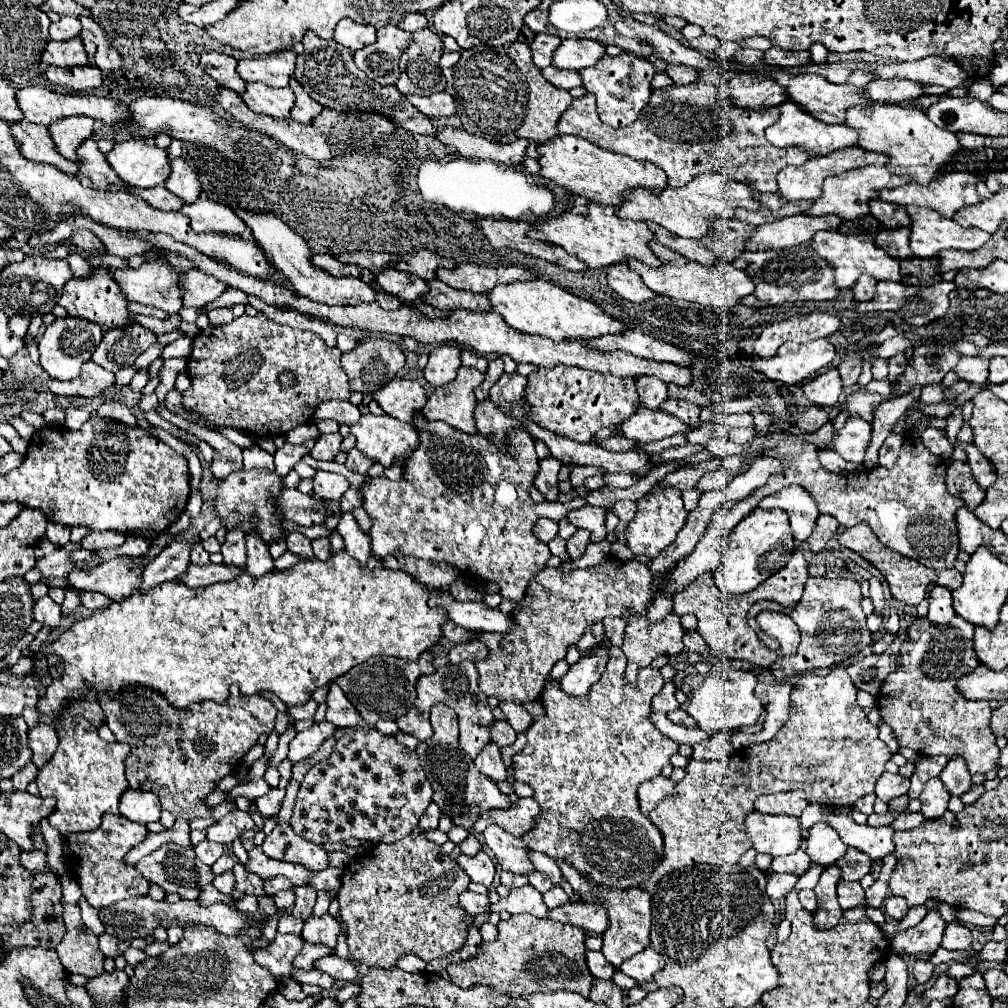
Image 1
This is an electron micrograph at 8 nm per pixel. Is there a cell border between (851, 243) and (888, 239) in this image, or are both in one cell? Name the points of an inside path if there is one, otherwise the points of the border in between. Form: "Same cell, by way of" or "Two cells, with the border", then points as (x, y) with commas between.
Two cells, with the border (870, 234), (872, 240), (875, 241), (875, 245), (877, 247), (884, 249), (884, 252), (889, 253), (889, 255), (892, 258), (895, 258), (899, 261)

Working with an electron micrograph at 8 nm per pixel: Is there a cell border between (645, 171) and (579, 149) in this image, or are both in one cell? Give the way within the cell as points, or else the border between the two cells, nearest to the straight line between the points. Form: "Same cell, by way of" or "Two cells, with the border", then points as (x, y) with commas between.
Same cell, by way of (611, 166)

